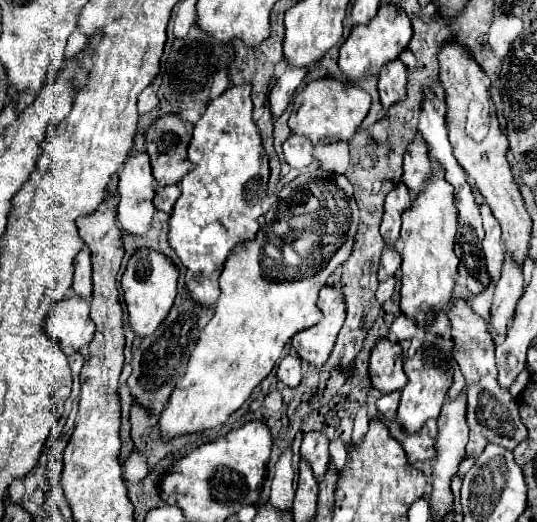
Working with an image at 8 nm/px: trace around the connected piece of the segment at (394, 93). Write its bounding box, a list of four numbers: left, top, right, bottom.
[378,59,408,107]

